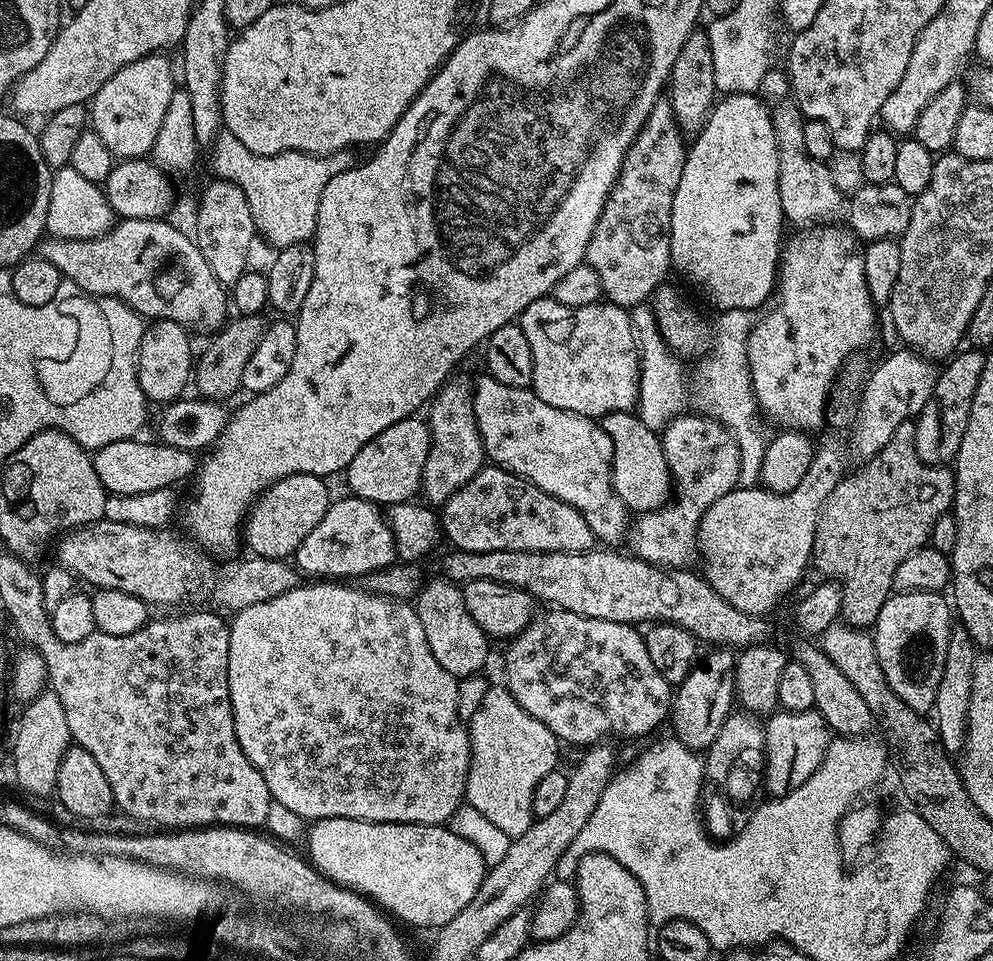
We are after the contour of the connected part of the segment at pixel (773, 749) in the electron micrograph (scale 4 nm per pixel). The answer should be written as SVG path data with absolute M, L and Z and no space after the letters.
M776 710L767 717L766 735L762 749L764 779L763 787L768 787L767 795L775 798L785 796L790 790L798 790L814 770L824 760L828 749L830 729L822 714L815 710L807 712L785 712Z

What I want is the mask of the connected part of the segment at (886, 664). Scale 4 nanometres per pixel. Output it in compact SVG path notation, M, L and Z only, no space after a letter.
M896 592L889 596L878 614L874 639L882 674L886 674L890 690L915 712L932 712L953 627L953 605L938 592Z

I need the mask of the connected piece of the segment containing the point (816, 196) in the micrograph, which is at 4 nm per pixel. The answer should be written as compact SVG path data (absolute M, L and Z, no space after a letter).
M795 103L780 104L777 108L771 109L772 125L774 126L774 138L778 146L778 198L782 202L784 219L789 225L800 224L796 226L824 226L840 212L840 207L845 207L846 196L840 193L840 188L836 185L836 180L832 177L832 172L828 169L829 165L822 160L810 158L806 151L806 145L802 130L804 129L804 115Z

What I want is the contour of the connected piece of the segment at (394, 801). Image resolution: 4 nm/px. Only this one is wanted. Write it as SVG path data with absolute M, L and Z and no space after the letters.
M304 582L299 588L270 602L254 602L231 617L230 654L228 655L228 689L234 714L234 730L238 744L246 758L266 778L275 803L286 806L305 822L326 818L354 818L375 824L443 824L465 803L467 774L471 766L471 738L469 725L460 721L460 688L457 677L451 676L430 654L426 630L418 622L418 614L411 603L365 592L348 582Z

